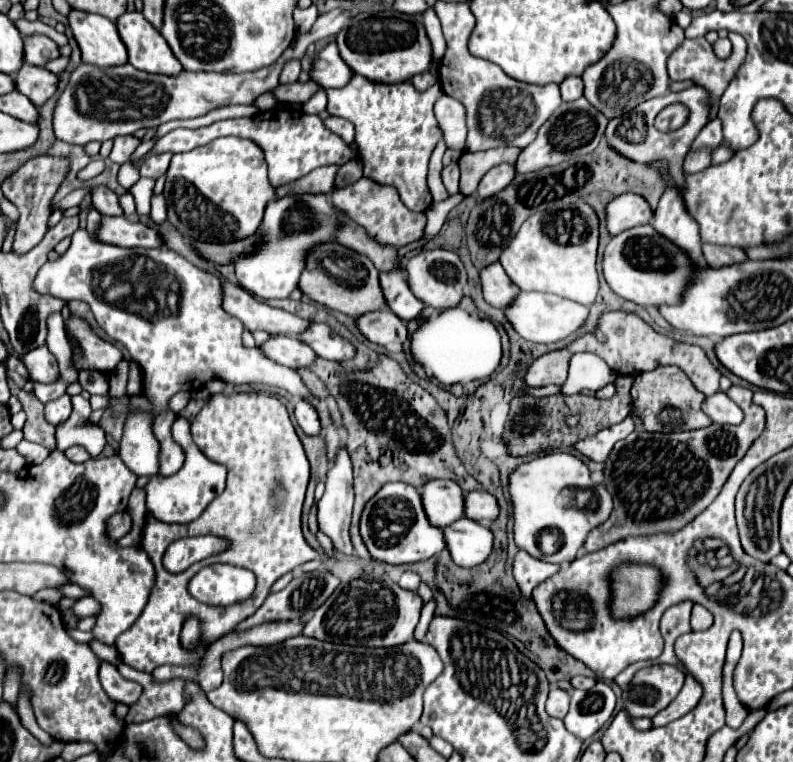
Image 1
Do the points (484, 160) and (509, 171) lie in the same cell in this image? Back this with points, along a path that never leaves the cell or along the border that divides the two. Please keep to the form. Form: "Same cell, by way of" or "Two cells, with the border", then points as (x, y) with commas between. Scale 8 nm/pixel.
Two cells, with the border (475, 196), (482, 177), (488, 171), (491, 171), (492, 167), (497, 167), (500, 163), (515, 164)

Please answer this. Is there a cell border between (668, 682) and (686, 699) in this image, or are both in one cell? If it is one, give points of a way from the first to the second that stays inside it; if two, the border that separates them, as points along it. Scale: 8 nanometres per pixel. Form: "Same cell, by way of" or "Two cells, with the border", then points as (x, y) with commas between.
Two cells, with the border (652, 718), (658, 714), (658, 711), (661, 711), (664, 707), (667, 707), (677, 697), (678, 693), (680, 693), (680, 691), (682, 690), (686, 673)

